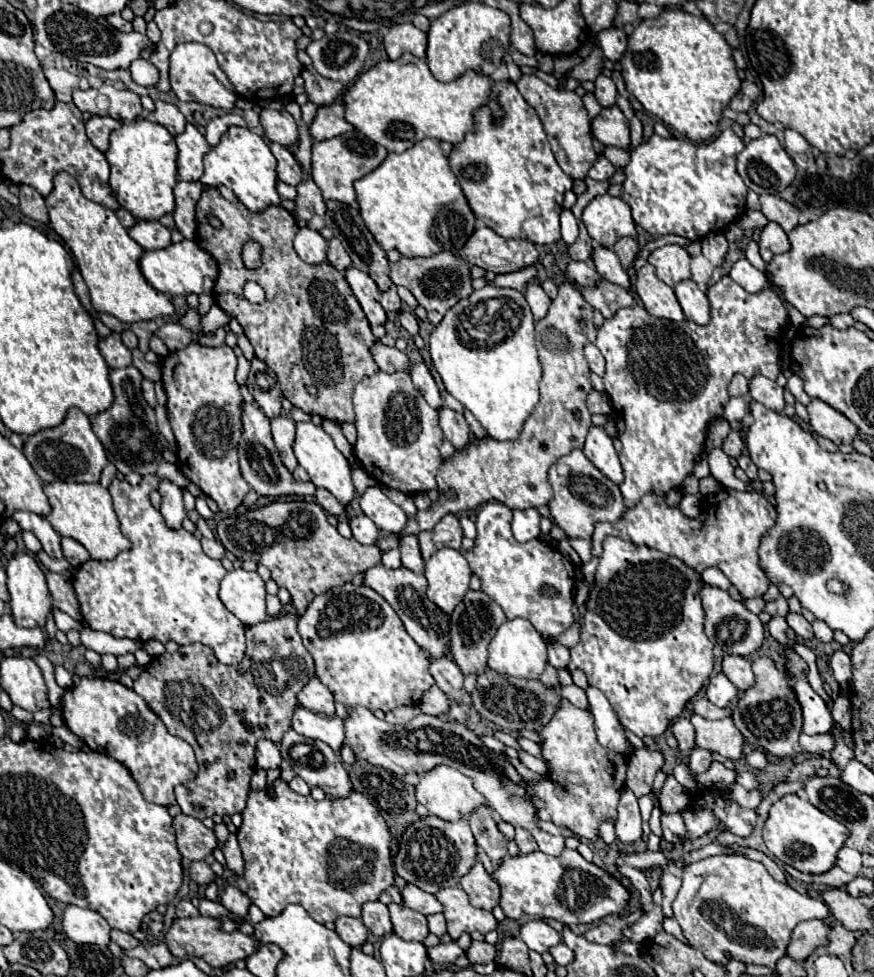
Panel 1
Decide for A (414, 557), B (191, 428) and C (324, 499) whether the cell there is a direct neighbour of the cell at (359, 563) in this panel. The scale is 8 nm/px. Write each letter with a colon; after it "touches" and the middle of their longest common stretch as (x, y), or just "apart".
A: apart
B: touches (232, 514)
C: touches (321, 507)

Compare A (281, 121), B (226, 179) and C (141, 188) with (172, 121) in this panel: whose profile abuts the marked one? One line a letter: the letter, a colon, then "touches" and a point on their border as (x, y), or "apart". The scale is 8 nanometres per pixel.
A: apart
B: apart
C: touches (159, 123)

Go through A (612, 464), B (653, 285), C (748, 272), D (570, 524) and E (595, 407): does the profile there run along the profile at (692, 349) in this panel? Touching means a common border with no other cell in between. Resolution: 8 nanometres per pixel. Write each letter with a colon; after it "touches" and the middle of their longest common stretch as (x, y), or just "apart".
A: touches (621, 466)
B: touches (659, 317)
C: touches (744, 288)
D: touches (622, 497)
E: touches (610, 402)

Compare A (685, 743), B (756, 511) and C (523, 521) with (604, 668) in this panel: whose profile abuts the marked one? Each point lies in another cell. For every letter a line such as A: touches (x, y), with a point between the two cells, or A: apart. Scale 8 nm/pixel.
A: touches (674, 720)
B: touches (648, 547)
C: apart

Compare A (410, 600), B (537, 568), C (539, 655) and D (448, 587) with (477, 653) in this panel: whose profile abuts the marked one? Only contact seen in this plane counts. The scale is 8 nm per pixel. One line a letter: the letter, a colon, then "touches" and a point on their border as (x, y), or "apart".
A: touches (449, 637)
B: touches (495, 601)
C: touches (490, 642)
D: touches (460, 601)

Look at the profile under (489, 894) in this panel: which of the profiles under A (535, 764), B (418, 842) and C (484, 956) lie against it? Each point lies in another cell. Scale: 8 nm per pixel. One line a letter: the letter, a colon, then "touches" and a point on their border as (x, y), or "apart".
A: apart
B: touches (467, 873)
C: apart

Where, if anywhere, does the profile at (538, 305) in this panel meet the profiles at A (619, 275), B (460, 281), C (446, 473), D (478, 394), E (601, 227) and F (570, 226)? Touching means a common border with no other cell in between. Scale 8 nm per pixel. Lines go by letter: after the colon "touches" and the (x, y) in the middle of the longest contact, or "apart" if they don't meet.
A: apart
B: apart
C: touches (546, 312)
D: touches (529, 307)
E: apart
F: apart

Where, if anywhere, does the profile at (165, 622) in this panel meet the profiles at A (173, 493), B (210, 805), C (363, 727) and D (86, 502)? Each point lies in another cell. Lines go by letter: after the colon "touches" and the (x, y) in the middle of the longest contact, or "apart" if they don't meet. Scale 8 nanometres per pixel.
A: touches (165, 523)
B: touches (214, 652)
C: apart
D: touches (120, 529)

